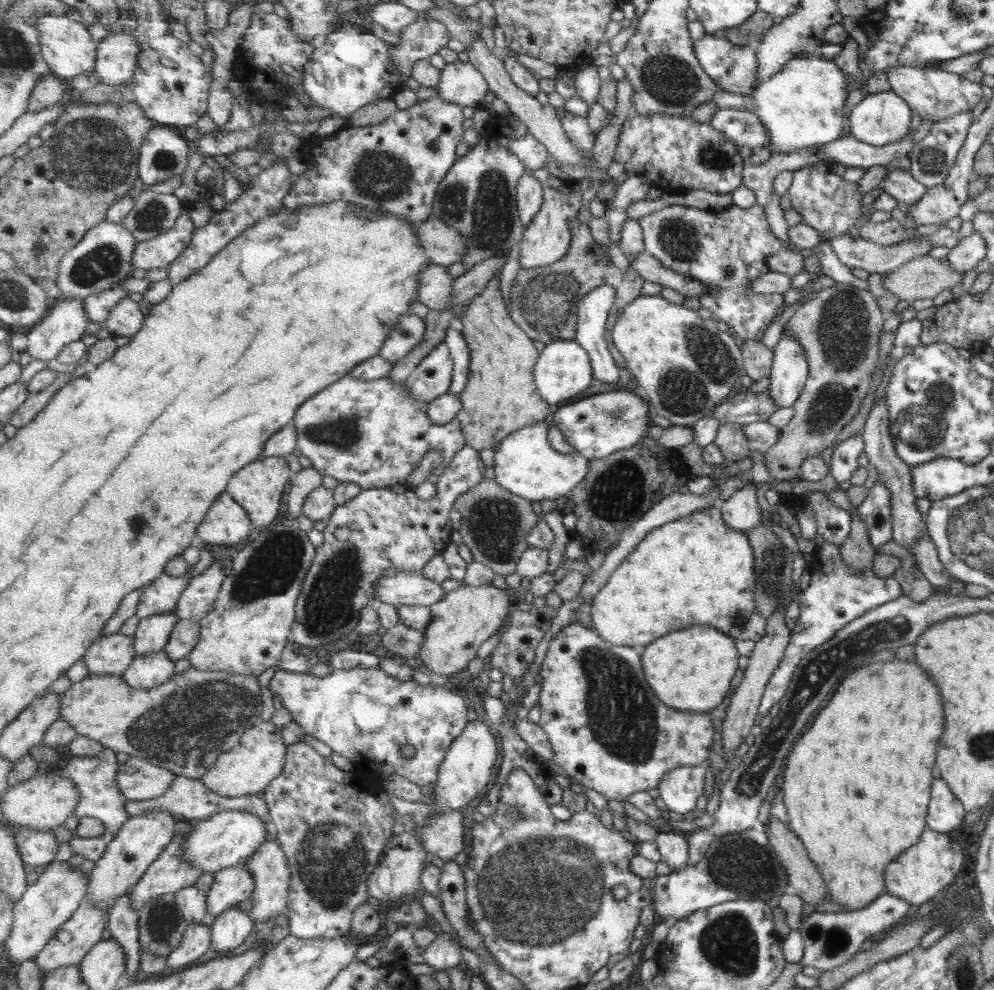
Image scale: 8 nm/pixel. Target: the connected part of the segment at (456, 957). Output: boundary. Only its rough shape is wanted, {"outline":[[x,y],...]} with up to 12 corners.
{"outline":[[443,932],[424,950],[436,971],[456,968],[460,946]]}

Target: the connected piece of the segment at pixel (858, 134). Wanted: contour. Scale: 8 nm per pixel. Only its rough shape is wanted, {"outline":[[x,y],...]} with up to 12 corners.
{"outline":[[869,93],[850,111],[851,135],[891,145],[910,129],[909,104]]}

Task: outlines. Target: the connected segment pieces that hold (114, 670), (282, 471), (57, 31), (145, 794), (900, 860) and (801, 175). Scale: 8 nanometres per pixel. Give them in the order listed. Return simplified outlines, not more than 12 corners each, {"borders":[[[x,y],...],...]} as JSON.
{"borders":[[[116,633],[85,656],[91,675],[124,677],[137,641]],[[263,456],[228,492],[255,527],[280,516],[292,470],[286,457]],[[38,17],[41,50],[70,84],[97,72],[99,43],[86,22]],[[132,757],[118,782],[132,800],[164,796],[179,774]],[[926,828],[886,864],[886,891],[920,906],[954,881],[964,852]],[[827,162],[794,171],[787,193],[828,241],[863,215],[858,183]]]}

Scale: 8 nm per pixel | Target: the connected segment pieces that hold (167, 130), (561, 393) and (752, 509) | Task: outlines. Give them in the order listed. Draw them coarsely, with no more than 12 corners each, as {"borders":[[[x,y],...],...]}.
{"borders":[[[158,125],[140,158],[140,181],[164,183],[190,168],[191,143]],[[576,339],[547,345],[538,389],[550,405],[576,398],[597,378]],[[752,481],[720,505],[729,528],[746,532],[762,525]]]}

